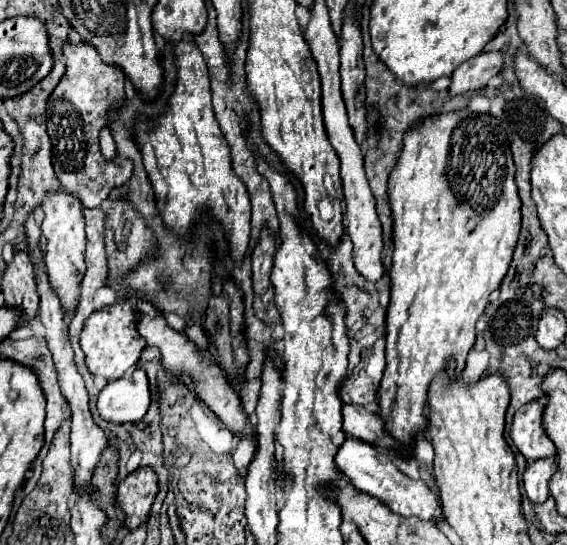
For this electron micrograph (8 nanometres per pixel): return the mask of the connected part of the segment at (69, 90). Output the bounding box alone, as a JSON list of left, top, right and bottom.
[46,42,132,208]

